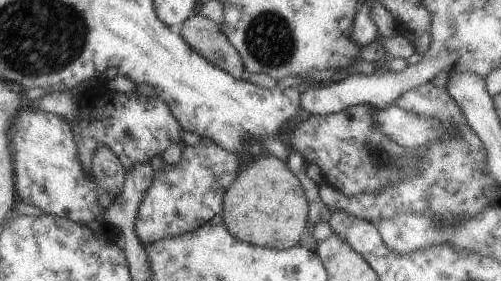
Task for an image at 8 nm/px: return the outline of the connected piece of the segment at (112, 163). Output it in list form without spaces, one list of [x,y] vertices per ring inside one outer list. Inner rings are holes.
[[[97,148],[92,157],[90,171],[99,191],[107,192],[116,198],[122,190],[126,176],[126,169],[118,157],[109,148]]]

